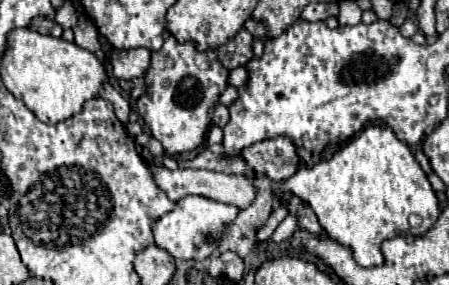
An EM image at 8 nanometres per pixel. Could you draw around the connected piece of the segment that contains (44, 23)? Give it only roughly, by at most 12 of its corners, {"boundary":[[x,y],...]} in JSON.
{"boundary":[[36,16],[30,28],[48,34],[56,24],[50,18]]}

